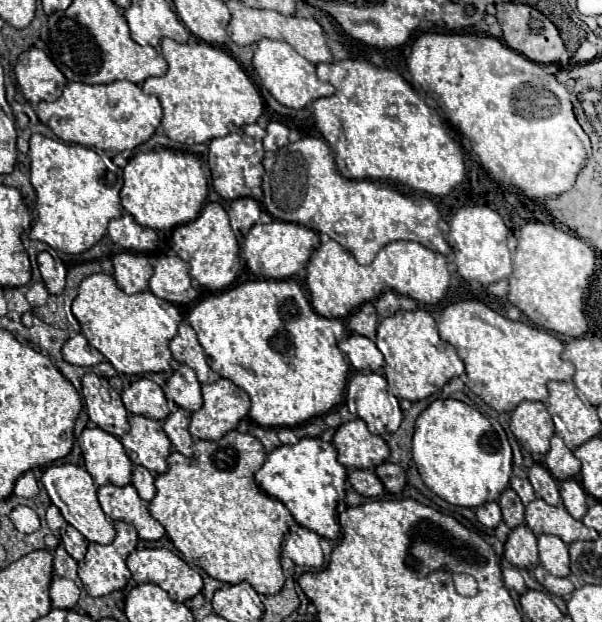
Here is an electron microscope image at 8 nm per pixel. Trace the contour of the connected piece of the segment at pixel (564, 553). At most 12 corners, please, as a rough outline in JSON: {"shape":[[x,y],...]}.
{"shape":[[539,535],[541,565],[555,577],[569,577],[567,545]]}

